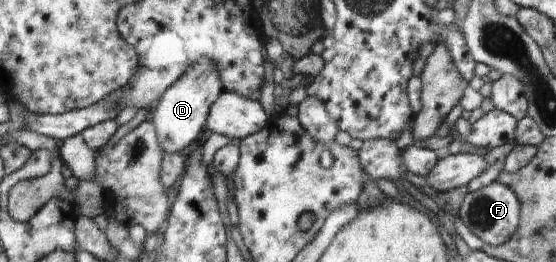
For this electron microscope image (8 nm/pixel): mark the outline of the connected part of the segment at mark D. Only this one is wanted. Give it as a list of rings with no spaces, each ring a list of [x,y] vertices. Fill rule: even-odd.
[[[201,57],[184,76],[161,96],[157,108],[149,117],[156,127],[160,147],[165,153],[177,153],[195,141],[197,134],[207,124],[208,114],[213,104],[223,92],[218,64],[209,57]]]

